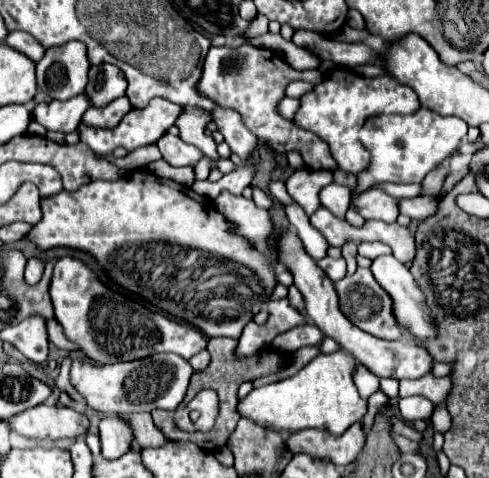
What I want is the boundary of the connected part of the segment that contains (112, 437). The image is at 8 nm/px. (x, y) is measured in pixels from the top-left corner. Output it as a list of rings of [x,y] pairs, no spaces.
[[[107,416],[99,424],[101,432],[101,454],[107,460],[115,460],[129,450],[129,440],[133,438],[131,428],[119,416]]]

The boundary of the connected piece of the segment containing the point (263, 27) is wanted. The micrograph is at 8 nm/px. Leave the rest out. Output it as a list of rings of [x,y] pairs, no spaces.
[[[263,16],[253,18],[251,26],[249,26],[249,32],[245,36],[261,36],[261,34],[265,34],[267,32],[267,24],[269,24],[269,20],[263,18]]]

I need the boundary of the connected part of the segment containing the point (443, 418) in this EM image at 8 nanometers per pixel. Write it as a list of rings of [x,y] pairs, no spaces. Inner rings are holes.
[[[446,403],[438,406],[431,417],[431,424],[434,432],[444,434],[451,426],[451,417],[447,411]]]

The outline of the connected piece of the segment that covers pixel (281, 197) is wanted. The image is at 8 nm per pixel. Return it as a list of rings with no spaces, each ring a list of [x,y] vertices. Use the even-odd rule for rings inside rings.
[[[277,180],[277,182],[269,182],[269,192],[273,194],[273,198],[275,200],[279,200],[279,202],[291,202],[291,196],[287,194],[287,190],[285,190],[285,182],[281,182],[281,180]]]

